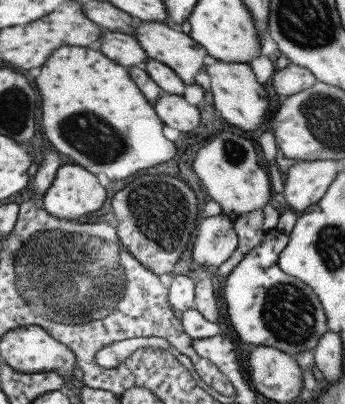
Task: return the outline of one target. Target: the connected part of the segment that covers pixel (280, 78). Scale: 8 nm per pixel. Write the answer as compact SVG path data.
M290 62L282 70L275 71L272 77L274 90L284 97L302 92L317 81L307 68Z

